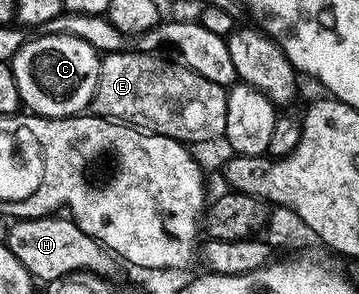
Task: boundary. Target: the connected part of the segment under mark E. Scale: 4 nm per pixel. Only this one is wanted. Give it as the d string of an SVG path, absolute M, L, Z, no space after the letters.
M137 50L105 53L98 61L98 85L89 111L103 120L128 124L147 134L167 136L187 146L206 144L209 140L221 141L225 137L228 122L227 89L216 82L208 82L208 78L196 74L181 62L175 62L173 59L161 60L160 57L158 54Z

